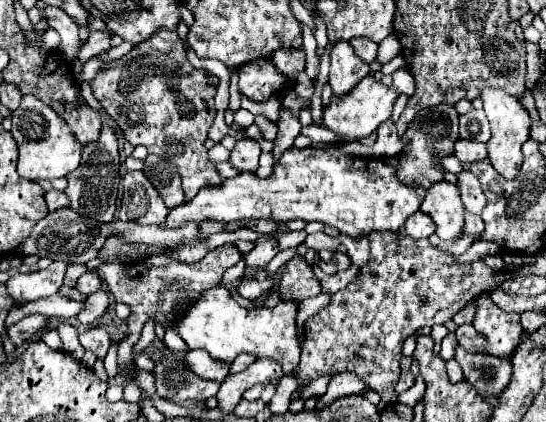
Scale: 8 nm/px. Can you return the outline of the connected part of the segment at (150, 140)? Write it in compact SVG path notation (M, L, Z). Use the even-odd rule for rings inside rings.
M160 29L156 31L156 35L152 35L152 39L148 39L148 43L134 45L134 49L126 53L122 59L106 61L104 69L98 71L98 75L90 81L90 85L94 89L94 97L100 101L104 111L118 123L126 141L130 141L134 147L144 145L148 153L160 155L178 167L188 201L202 187L222 183L222 177L216 173L216 167L208 161L208 151L204 147L206 133L216 117L214 109L216 87L208 83L208 75L204 71L198 71L190 65L184 41L178 37L176 31Z

